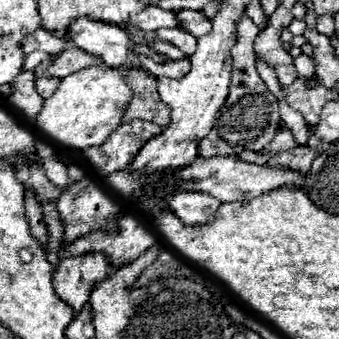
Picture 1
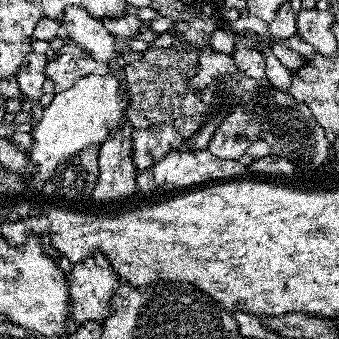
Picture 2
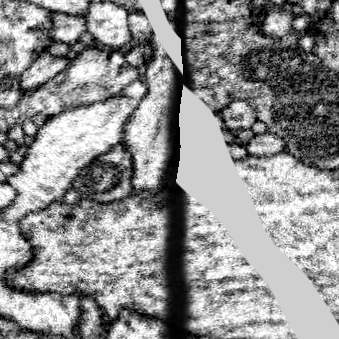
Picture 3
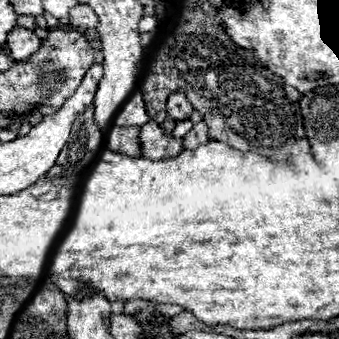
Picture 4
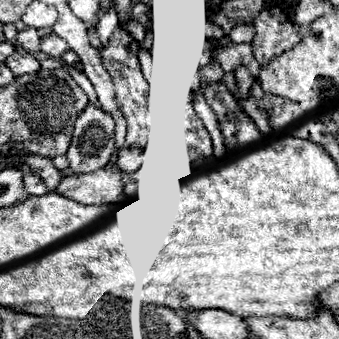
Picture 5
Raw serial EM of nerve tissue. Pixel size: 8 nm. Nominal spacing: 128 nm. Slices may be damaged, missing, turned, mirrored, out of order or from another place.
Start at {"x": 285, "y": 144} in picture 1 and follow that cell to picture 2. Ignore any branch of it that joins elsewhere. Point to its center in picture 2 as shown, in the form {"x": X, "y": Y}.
{"x": 260, "y": 150}

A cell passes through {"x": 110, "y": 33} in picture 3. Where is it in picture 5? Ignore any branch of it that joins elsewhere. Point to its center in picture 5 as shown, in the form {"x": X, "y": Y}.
{"x": 39, "y": 16}

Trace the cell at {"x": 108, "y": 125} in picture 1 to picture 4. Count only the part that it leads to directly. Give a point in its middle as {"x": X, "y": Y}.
{"x": 14, "y": 167}

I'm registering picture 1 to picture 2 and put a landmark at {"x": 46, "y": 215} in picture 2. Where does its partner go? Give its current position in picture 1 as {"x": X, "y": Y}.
{"x": 47, "y": 226}

